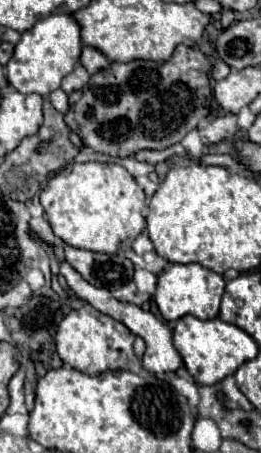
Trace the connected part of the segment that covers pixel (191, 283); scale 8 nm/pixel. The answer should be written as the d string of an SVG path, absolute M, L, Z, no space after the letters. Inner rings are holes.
M189 263L189 265L171 265L157 277L157 291L153 295L159 313L163 315L165 321L177 321L183 315L193 315L197 319L215 319L219 313L219 303L221 295L225 289L225 279L223 275L199 265L199 263Z

